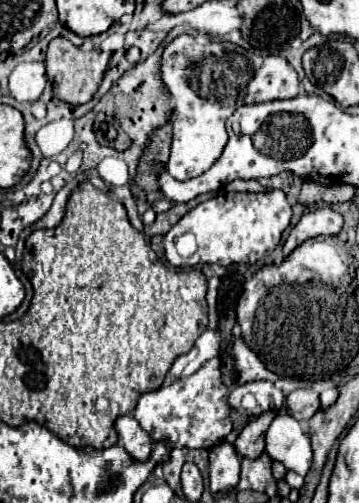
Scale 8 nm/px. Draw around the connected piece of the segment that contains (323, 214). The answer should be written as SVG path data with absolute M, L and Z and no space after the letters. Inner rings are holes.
M321 207L315 211L309 211L307 215L301 217L301 221L291 229L285 245L283 245L283 255L287 257L289 253L295 251L295 247L299 247L303 241L317 237L317 235L337 235L341 231L343 225L343 217L329 209L329 207Z

